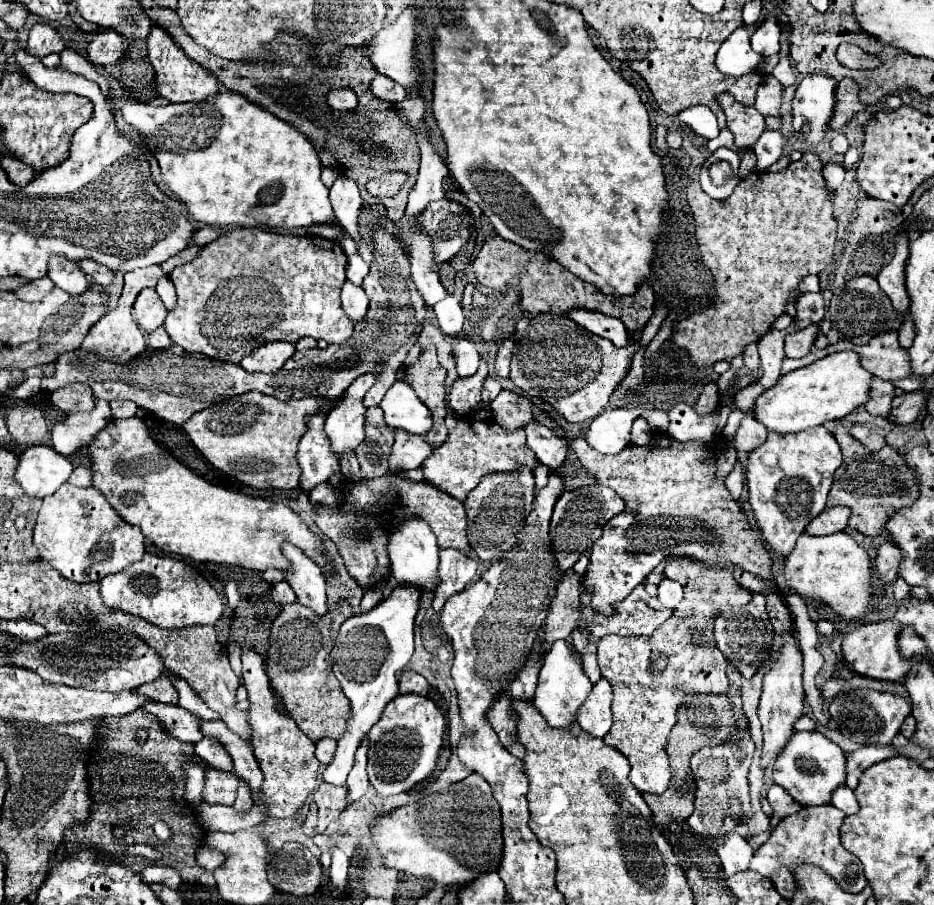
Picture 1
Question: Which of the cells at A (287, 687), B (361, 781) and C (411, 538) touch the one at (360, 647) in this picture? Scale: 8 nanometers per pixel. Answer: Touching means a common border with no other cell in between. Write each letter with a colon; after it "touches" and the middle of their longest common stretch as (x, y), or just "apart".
A: touches (338, 679)
B: touches (353, 759)
C: touches (410, 585)

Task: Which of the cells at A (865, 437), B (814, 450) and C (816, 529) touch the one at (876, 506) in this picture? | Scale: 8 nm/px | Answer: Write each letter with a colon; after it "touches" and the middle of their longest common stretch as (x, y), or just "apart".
A: touches (863, 445)
B: touches (837, 469)
C: touches (843, 506)

